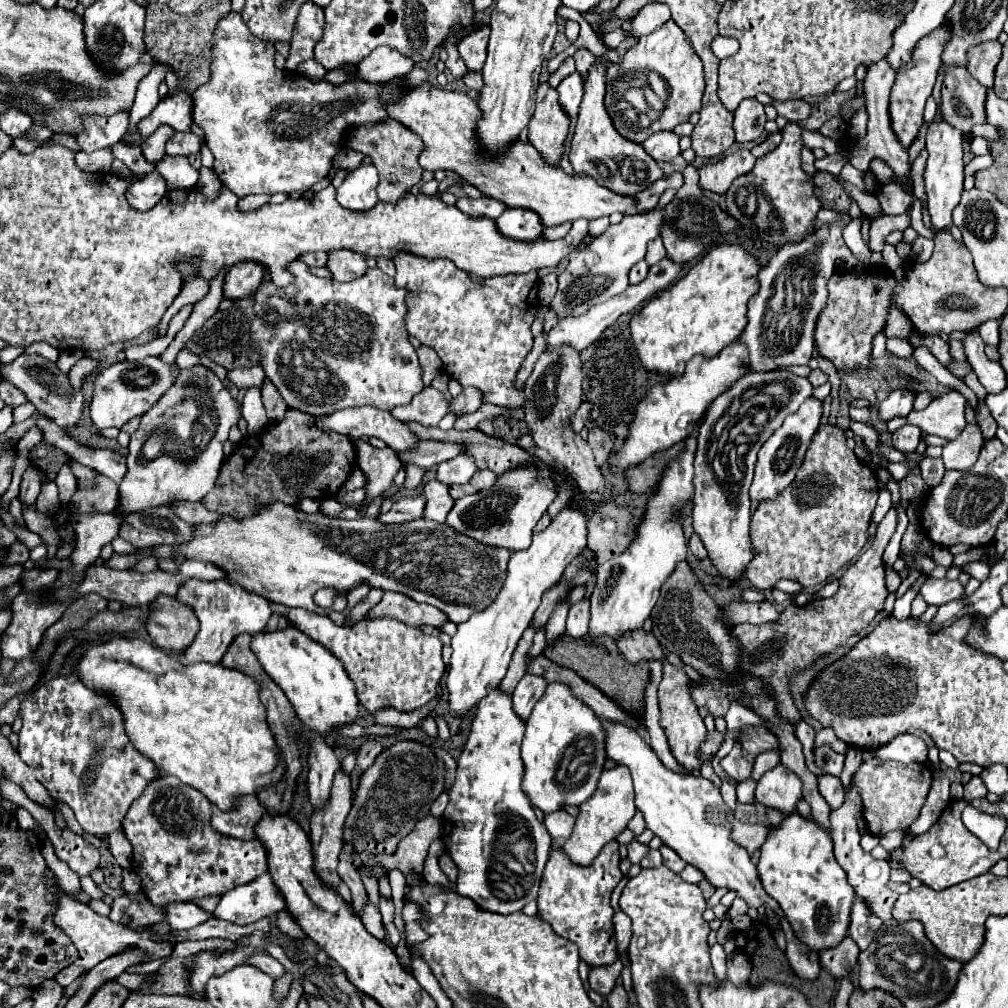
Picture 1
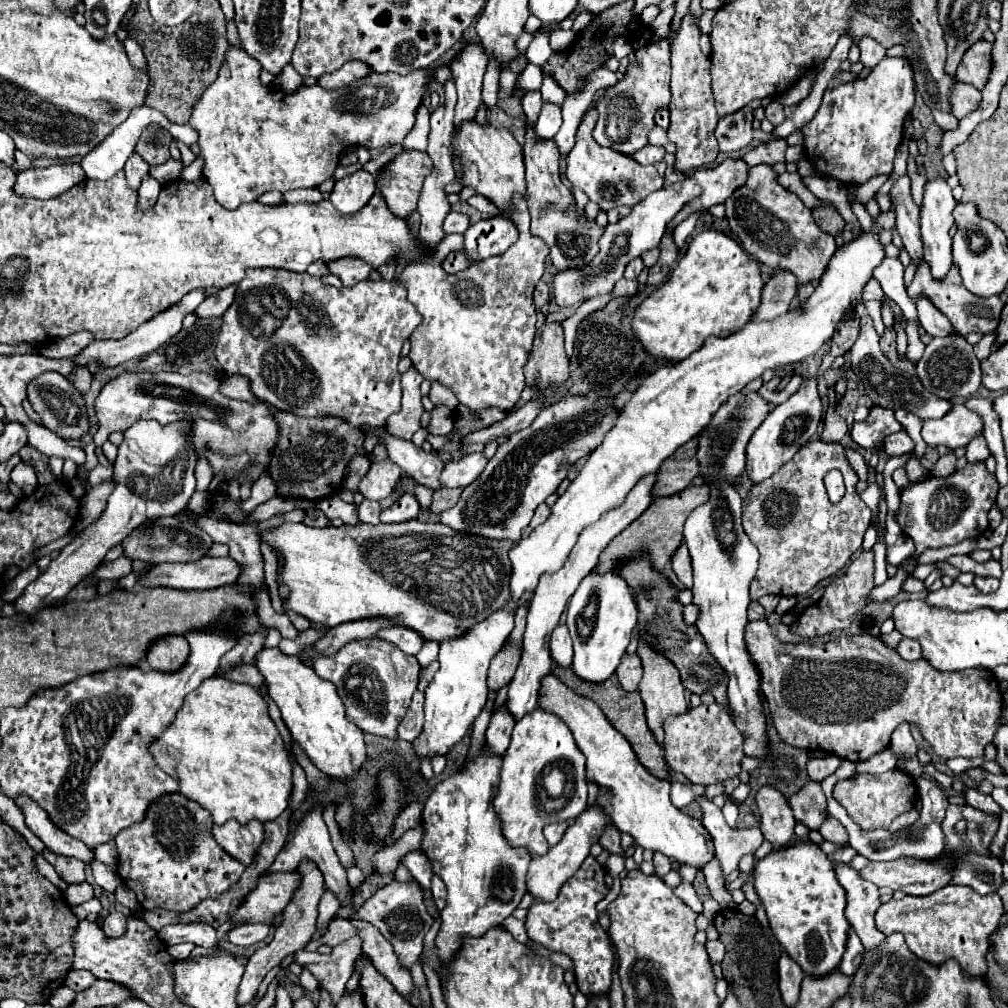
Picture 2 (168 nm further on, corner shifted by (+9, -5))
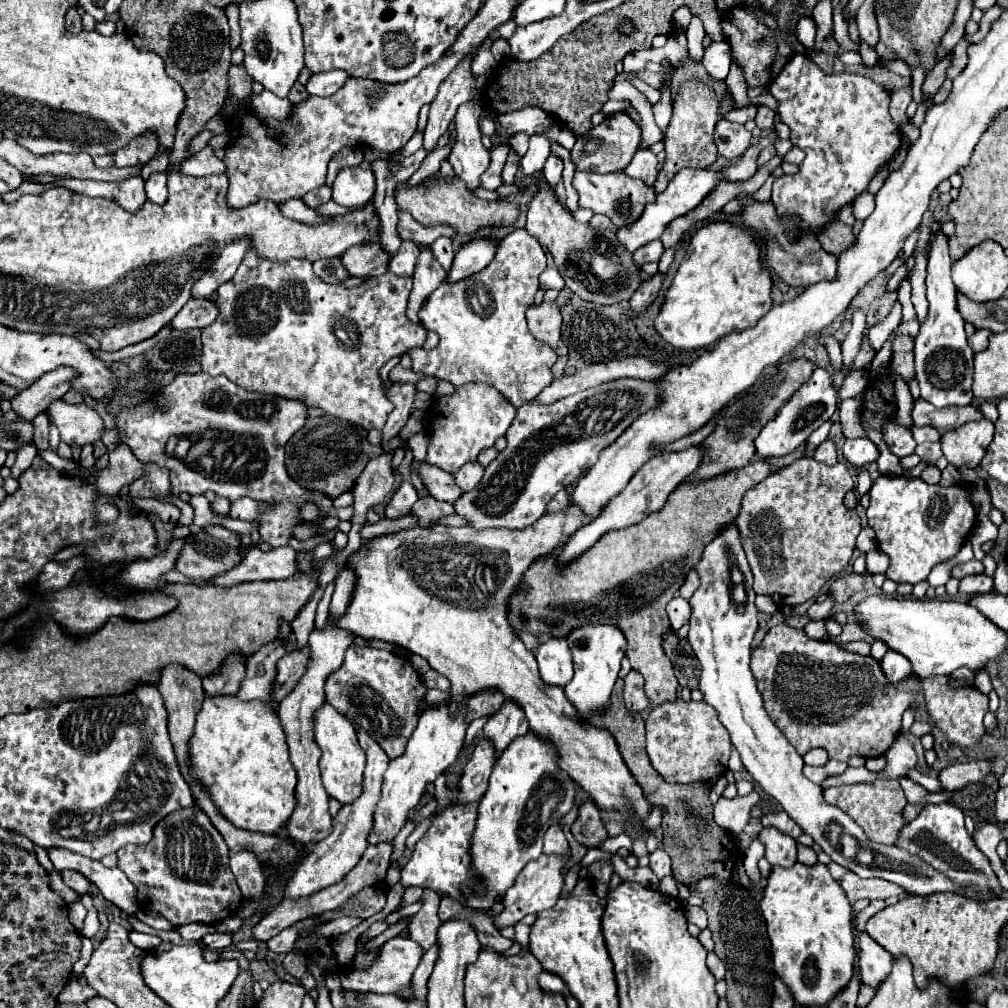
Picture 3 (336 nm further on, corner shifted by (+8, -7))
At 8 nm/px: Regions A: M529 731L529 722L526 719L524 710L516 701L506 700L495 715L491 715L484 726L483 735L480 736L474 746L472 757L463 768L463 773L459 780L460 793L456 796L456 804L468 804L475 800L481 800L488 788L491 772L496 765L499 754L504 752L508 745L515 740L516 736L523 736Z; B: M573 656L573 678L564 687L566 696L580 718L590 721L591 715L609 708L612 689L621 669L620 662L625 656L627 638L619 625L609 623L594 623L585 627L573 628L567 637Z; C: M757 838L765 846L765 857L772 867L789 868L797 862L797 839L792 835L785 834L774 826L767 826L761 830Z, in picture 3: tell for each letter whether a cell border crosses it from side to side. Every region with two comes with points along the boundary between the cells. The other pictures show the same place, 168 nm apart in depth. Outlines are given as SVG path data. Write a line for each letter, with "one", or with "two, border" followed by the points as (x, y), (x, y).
A: two, border (482, 737), (486, 737), (493, 743), (498, 755)
B: one
C: one

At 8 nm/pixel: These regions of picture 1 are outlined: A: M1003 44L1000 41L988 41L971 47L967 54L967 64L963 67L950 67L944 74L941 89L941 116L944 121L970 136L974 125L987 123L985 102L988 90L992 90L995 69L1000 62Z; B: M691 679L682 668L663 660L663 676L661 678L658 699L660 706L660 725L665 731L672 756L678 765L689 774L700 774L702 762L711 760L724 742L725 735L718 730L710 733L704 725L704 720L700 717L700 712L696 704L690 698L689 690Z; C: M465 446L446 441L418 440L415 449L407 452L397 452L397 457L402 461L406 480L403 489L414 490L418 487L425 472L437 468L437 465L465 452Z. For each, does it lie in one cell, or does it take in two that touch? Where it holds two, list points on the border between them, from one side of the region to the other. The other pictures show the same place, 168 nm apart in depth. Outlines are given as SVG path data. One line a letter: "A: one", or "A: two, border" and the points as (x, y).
A: two, border (965, 66), (975, 78), (987, 90)
B: two, border (708, 731), (699, 746), (700, 758), (703, 761)
C: two, border (403, 465), (411, 462), (421, 466), (426, 471)

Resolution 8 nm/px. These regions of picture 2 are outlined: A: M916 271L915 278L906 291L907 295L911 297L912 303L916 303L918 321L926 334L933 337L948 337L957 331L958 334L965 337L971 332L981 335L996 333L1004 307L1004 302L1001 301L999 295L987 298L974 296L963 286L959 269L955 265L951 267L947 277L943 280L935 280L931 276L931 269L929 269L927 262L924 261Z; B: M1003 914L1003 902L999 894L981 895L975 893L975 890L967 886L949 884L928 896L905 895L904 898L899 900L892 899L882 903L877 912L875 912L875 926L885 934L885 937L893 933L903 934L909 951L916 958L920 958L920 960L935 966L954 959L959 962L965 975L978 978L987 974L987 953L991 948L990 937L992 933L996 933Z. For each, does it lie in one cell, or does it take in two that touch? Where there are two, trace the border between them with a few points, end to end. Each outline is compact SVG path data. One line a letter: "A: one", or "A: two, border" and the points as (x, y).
A: two, border (916, 302), (916, 299), (923, 294), (948, 319), (955, 330)
B: one

